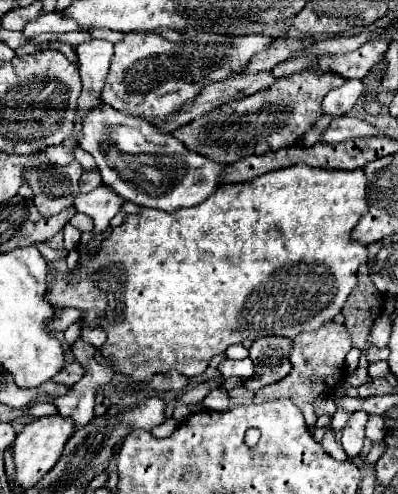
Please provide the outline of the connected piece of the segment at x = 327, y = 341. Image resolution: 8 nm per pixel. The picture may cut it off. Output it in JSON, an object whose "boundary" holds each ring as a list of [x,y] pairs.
{"boundary":[[[329,321],[329,323],[323,323],[315,331],[299,333],[291,341],[293,341],[293,347],[291,347],[289,359],[291,359],[293,371],[283,381],[277,381],[277,383],[271,383],[271,385],[259,389],[255,393],[253,401],[263,403],[267,399],[283,399],[283,397],[291,399],[303,411],[303,417],[305,417],[307,425],[315,425],[317,415],[315,415],[315,409],[313,409],[313,399],[317,395],[333,393],[335,383],[339,381],[339,377],[345,371],[345,355],[351,351],[351,337],[349,337],[349,331],[343,323]]]}

